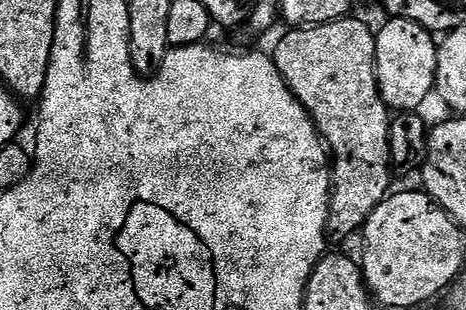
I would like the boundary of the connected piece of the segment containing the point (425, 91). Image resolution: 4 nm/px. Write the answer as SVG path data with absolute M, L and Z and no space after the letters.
M400 16L384 21L375 32L375 73L381 98L396 113L422 109L427 95L436 91L435 71L439 61L436 37L417 22Z

